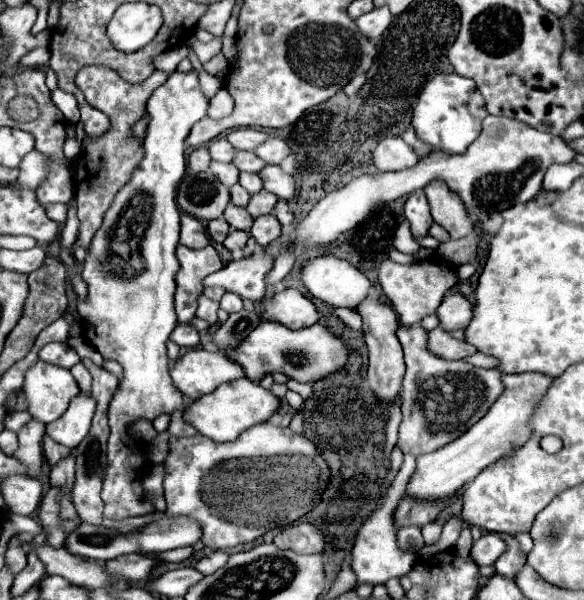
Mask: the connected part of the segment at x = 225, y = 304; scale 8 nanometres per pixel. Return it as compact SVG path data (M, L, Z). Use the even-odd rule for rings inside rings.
M226 292L222 296L222 300L220 300L220 308L224 308L228 314L240 312L242 310L242 298L236 296L236 294L232 294L232 292Z

